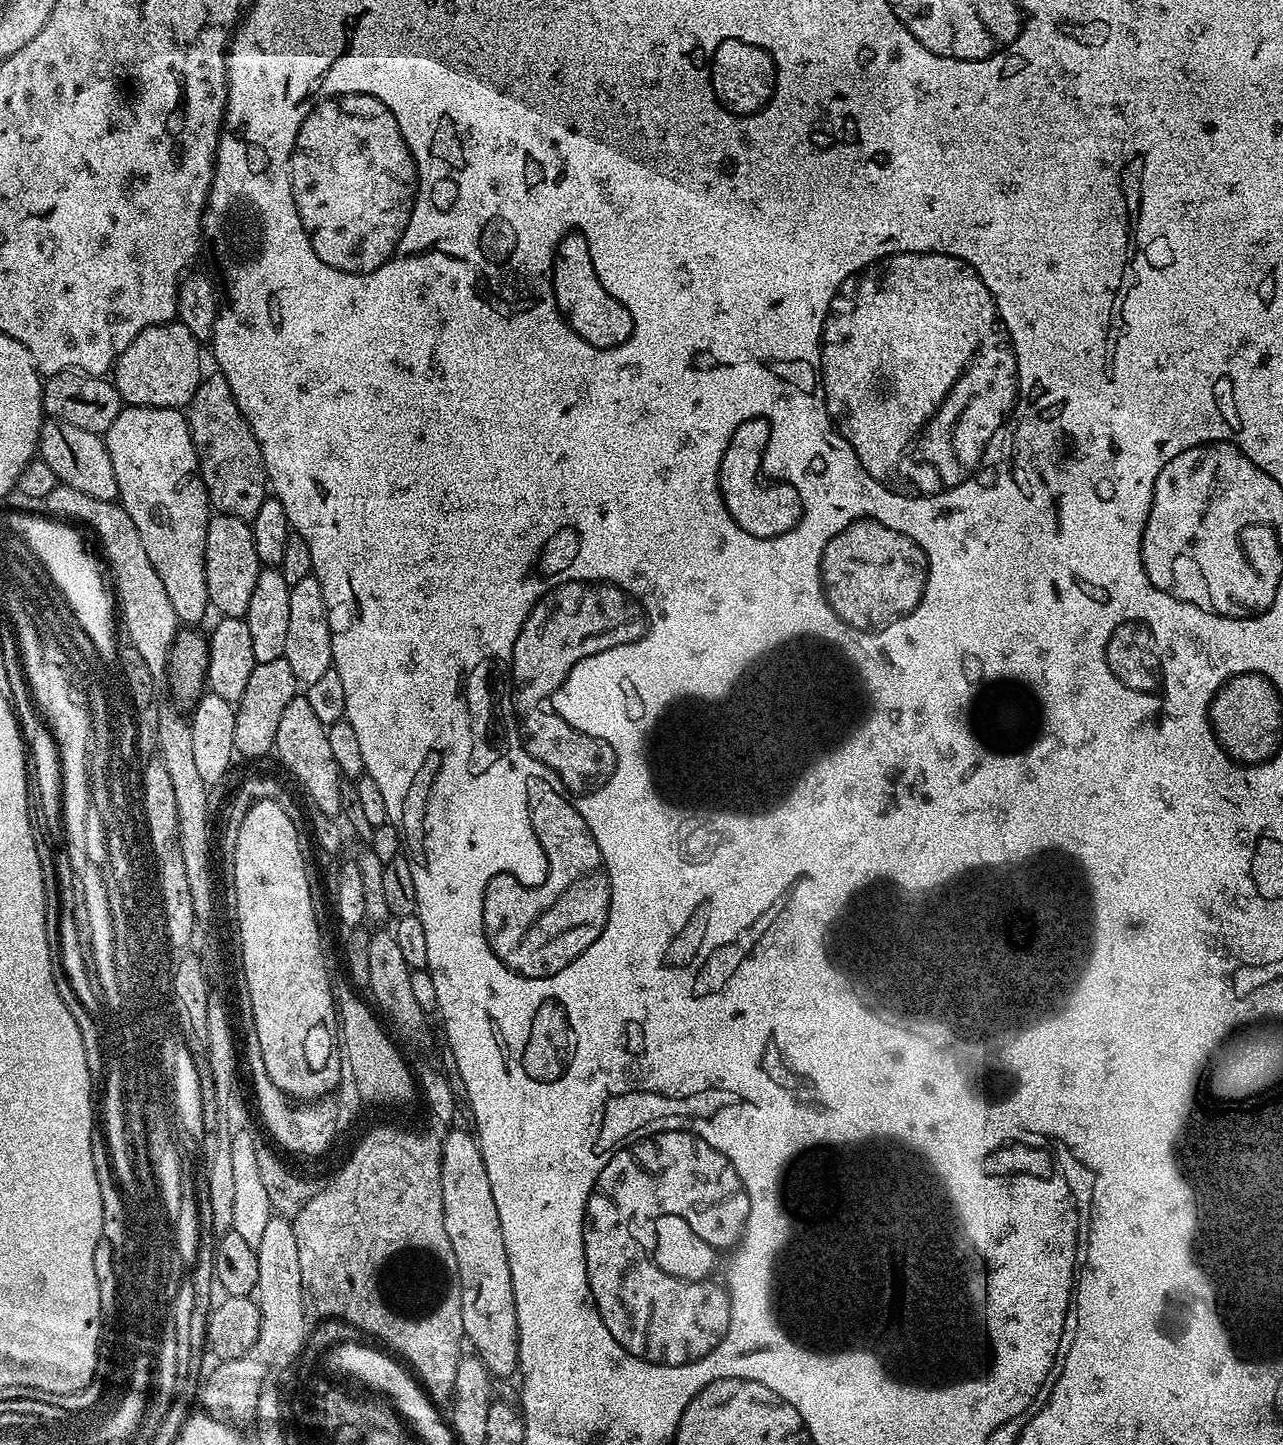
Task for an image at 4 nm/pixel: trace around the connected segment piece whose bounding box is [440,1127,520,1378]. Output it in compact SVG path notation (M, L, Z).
M455 1128L443 1133L440 1161L446 1234L450 1234L450 1246L454 1246L454 1258L458 1258L462 1286L464 1338L493 1377L500 1378L511 1372L513 1375L520 1362L518 1314L514 1306L510 1262L506 1258L502 1222L498 1222L498 1206L494 1206L494 1190L490 1190L490 1174L486 1174L486 1162L480 1153L479 1143L471 1131Z

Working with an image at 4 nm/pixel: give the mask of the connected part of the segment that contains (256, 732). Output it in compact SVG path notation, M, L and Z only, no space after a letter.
M280 657L271 662L256 664L246 684L246 691L235 707L233 742L241 757L254 762L259 756L264 756L267 752L269 755L275 749L278 722L282 719L290 698L297 694L298 681L294 678L290 662Z

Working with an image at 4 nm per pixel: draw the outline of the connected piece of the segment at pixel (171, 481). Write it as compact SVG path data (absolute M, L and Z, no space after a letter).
M139 406L121 407L118 418L103 433L104 445L110 454L110 466L114 466L114 478L118 478L118 490L120 491L118 500L124 505L126 514L134 521L134 526L138 530L138 535L142 537L142 546L146 549L146 555L150 558L150 563L154 565L154 570L158 570L158 578L162 578L162 586L166 586L166 595L170 597L170 602L174 606L174 614L177 621L188 626L199 625L199 620L207 612L210 612L208 595L206 594L206 578L204 577L204 555L206 554L206 530L210 519L210 505L208 503L208 491L204 489L204 483L200 477L200 470L196 458L196 447L192 441L192 435L188 429L187 415L178 408L141 408Z

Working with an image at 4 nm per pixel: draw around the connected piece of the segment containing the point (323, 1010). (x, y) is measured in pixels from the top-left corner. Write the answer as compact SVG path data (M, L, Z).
M262 799L249 807L245 818L242 819L242 824L238 829L237 845L234 851L234 886L237 888L237 922L240 927L240 942L241 942L241 956L245 968L246 986L249 987L250 1002L253 1003L254 1022L258 1030L258 1046L262 1046L262 1062L266 1062L266 1074L270 1074L270 1082L274 1082L274 1086L278 1086L278 1090L282 1090L288 1096L292 1097L297 1102L311 1102L327 1097L329 1094L335 1093L340 1082L340 1066L342 1063L342 1041L340 1039L340 1025L338 1023L338 1015L336 1013L336 1002L332 994L332 982L327 976L326 966L323 962L323 950L325 945L320 938L320 924L316 921L316 908L312 905L312 884L308 881L308 868L304 865L304 852L300 849L300 832L296 829L296 824L292 821L292 816L286 809L280 805L279 799Z

